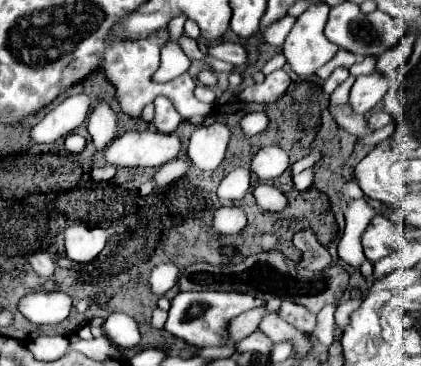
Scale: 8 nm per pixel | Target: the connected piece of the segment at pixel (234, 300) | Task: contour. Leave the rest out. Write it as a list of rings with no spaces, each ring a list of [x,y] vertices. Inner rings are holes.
[[[201,291],[201,293],[179,293],[173,301],[171,301],[171,309],[169,309],[169,319],[165,323],[165,331],[169,331],[171,335],[183,339],[189,345],[221,345],[227,341],[225,337],[225,329],[229,319],[251,311],[255,307],[265,307],[265,299],[253,299],[253,295],[245,295],[245,293],[235,293],[235,291]],[[191,307],[197,307],[199,313],[197,315],[189,315]]]

